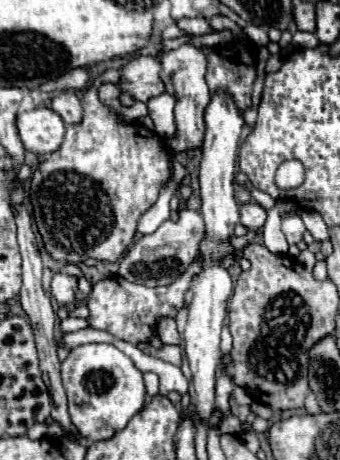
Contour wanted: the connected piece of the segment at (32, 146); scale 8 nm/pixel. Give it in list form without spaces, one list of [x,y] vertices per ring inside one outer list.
[[[35,107],[17,115],[17,129],[23,147],[35,155],[57,151],[65,137],[63,119],[49,107]]]

